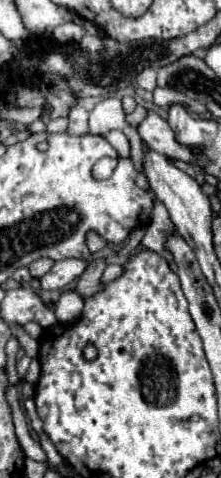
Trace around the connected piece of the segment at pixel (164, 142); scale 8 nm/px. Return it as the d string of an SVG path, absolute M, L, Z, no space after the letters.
M149 111L147 117L141 121L141 125L137 127L137 131L149 149L181 161L193 161L191 151L177 143L175 133L157 111Z

